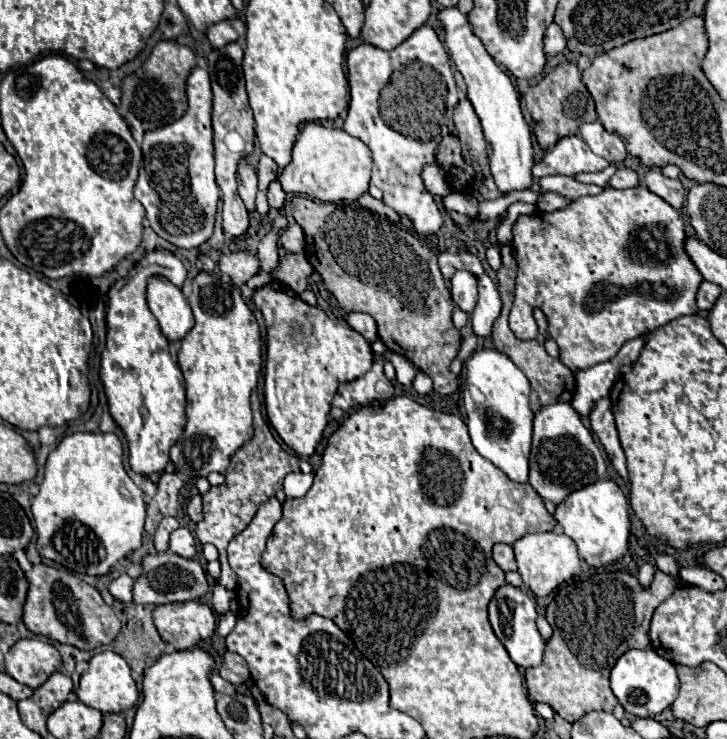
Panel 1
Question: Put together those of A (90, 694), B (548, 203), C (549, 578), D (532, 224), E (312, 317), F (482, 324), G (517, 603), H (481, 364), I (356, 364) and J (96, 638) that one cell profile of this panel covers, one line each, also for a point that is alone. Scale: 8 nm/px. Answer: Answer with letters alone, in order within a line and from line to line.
A
B
C
D
E I
F
G
H
J

